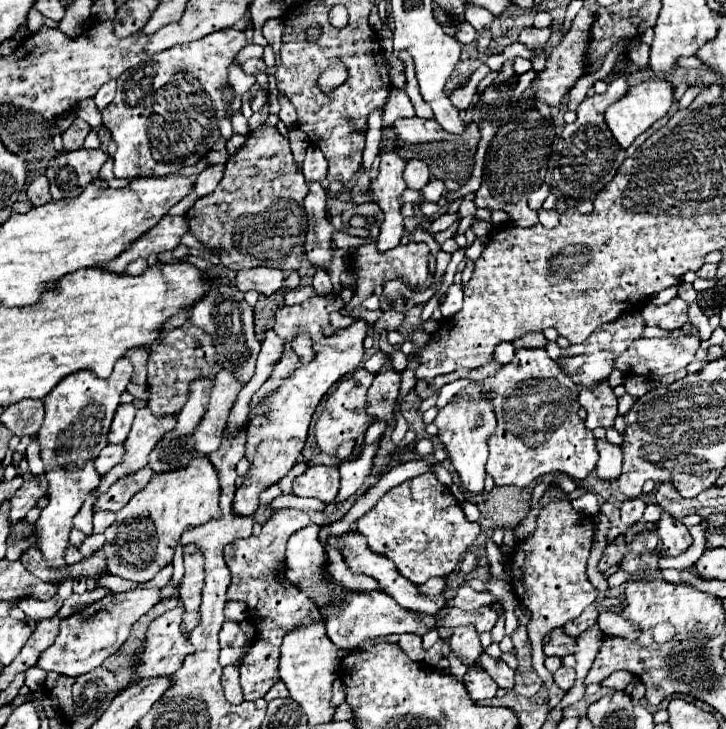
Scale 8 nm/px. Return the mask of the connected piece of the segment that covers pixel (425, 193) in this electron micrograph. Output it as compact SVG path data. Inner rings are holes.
M437 178L429 180L429 182L421 188L423 202L439 202L441 196L443 196L443 192L445 192L445 184L443 184L443 180L437 180Z

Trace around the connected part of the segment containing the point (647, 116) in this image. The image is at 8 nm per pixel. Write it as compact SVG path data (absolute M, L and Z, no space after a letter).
M653 78L643 80L643 82L635 84L635 86L631 86L621 100L617 100L615 104L611 104L607 108L605 120L607 120L607 126L613 132L615 140L619 142L619 146L627 148L627 146L631 146L631 142L639 134L649 130L653 122L663 118L669 112L669 108L673 106L673 102L675 102L673 100L673 86L667 80L653 80Z

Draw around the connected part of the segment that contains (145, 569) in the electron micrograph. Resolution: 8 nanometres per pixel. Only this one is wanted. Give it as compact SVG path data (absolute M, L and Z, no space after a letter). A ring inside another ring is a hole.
M193 456L185 468L153 474L149 484L139 490L119 512L117 520L105 530L103 552L109 572L131 582L151 580L173 560L175 546L189 526L197 526L219 512L219 476L209 458Z

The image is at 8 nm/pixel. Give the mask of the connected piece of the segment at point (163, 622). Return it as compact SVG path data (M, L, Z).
M177 606L155 618L147 630L143 644L141 666L137 668L139 680L163 674L175 674L183 658L191 652L189 632L183 630L183 606Z

